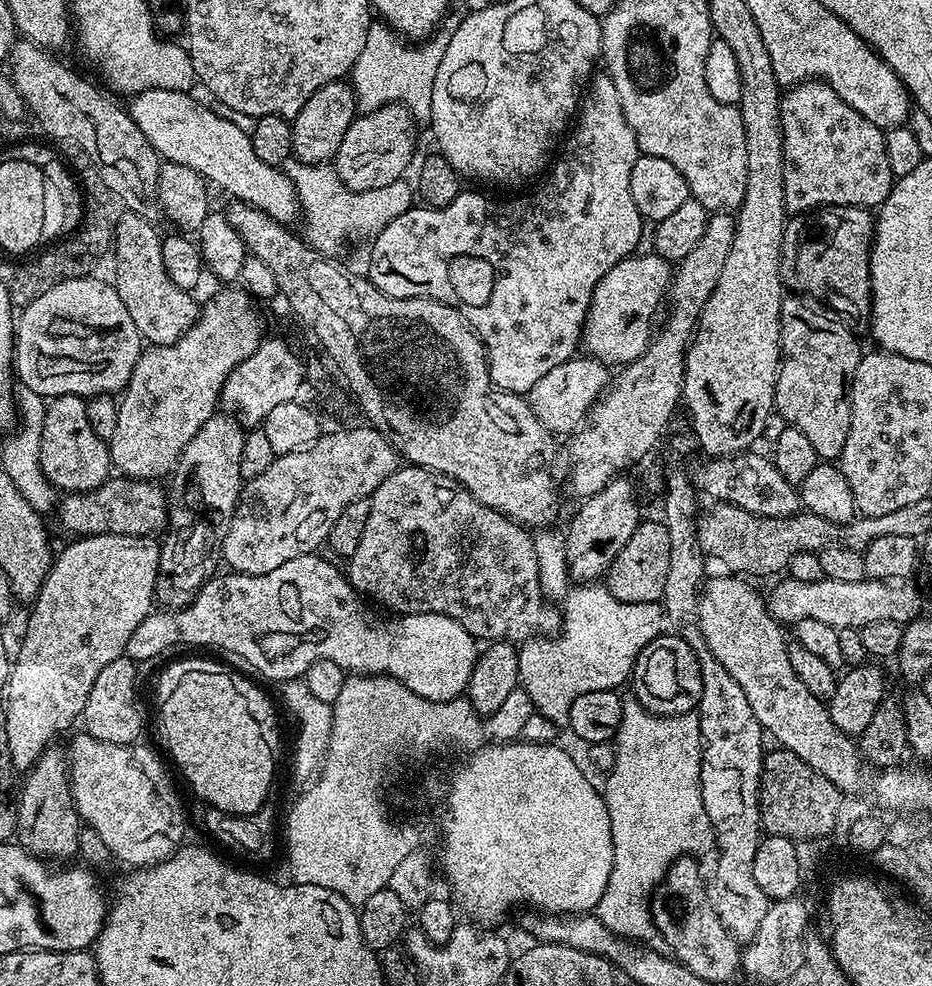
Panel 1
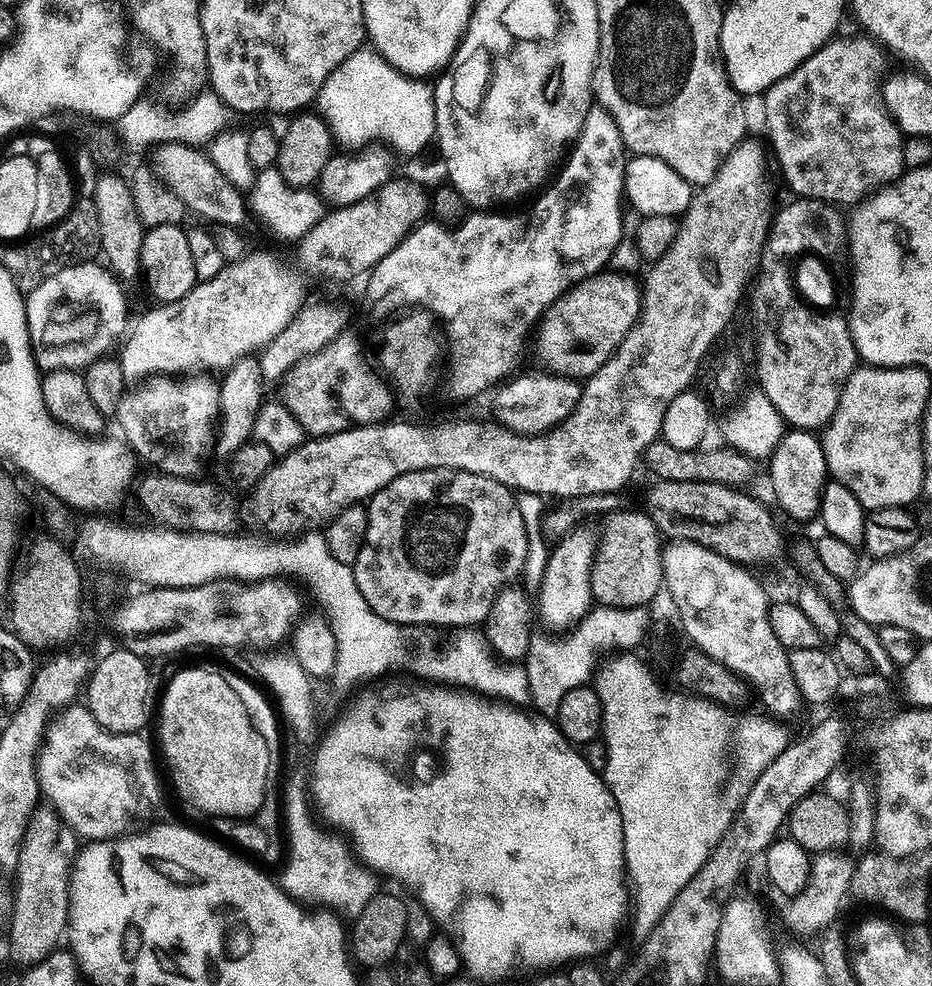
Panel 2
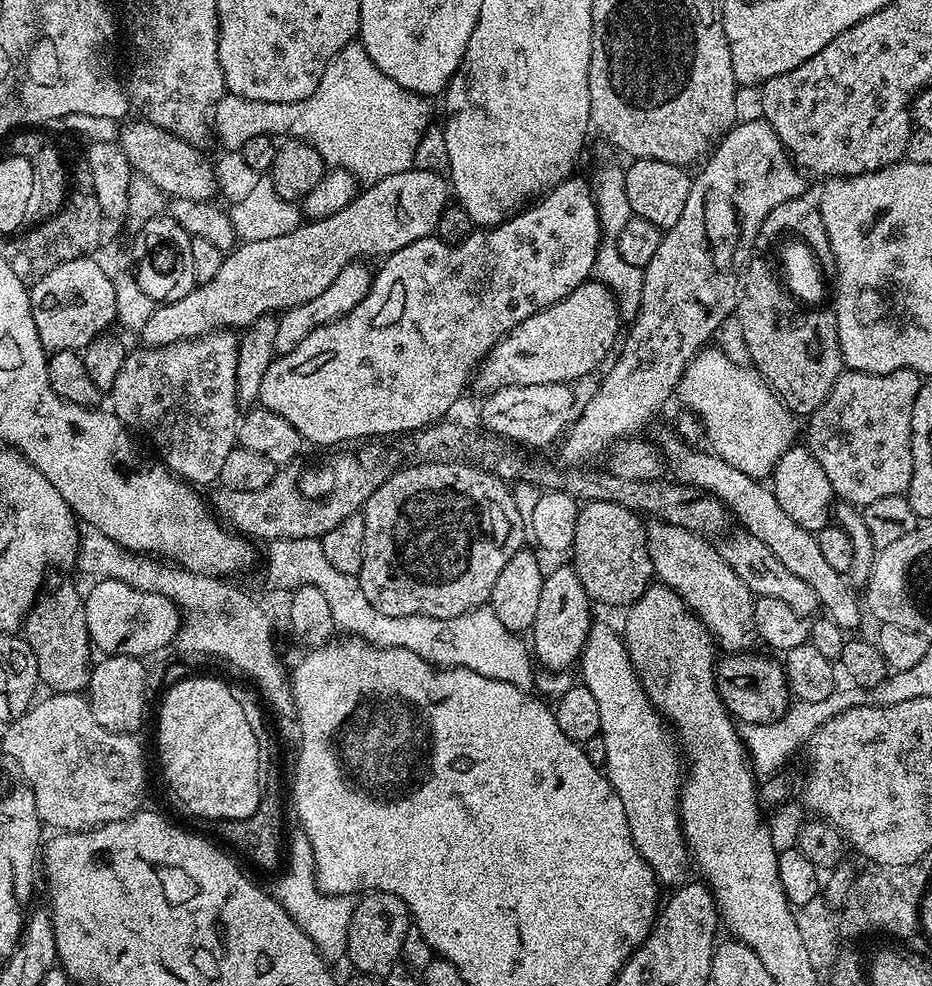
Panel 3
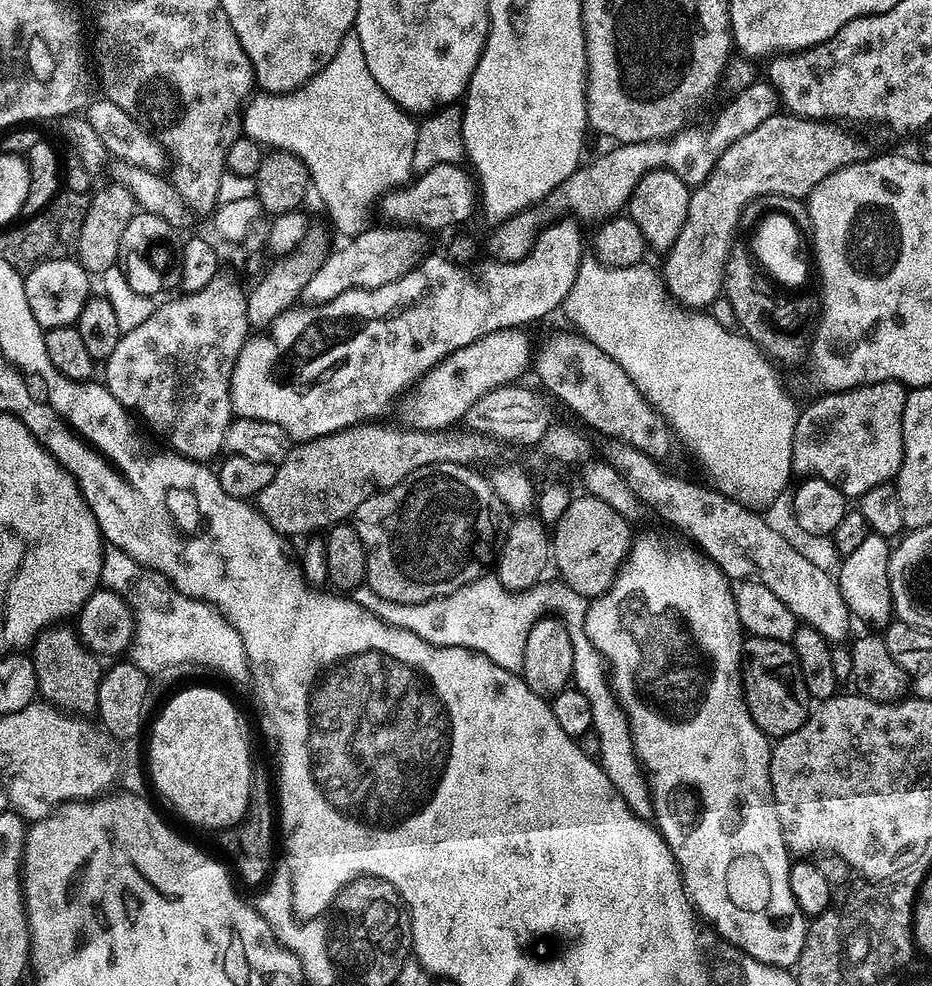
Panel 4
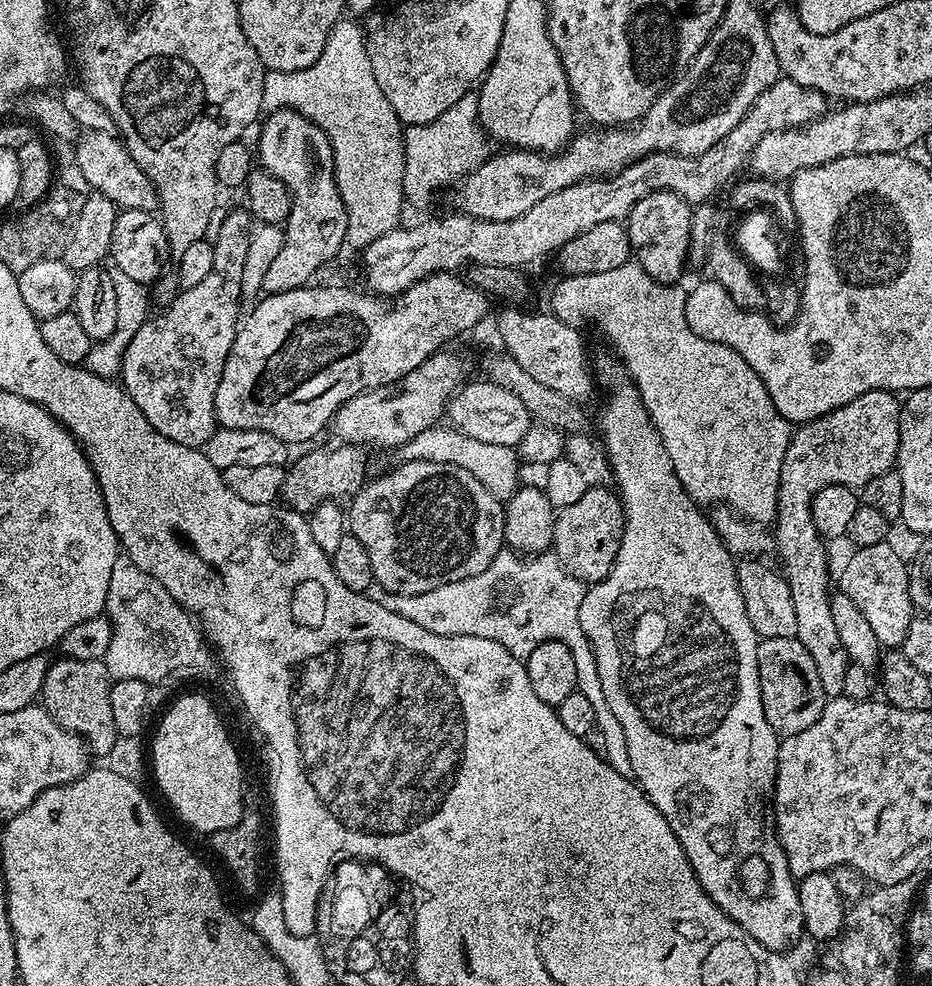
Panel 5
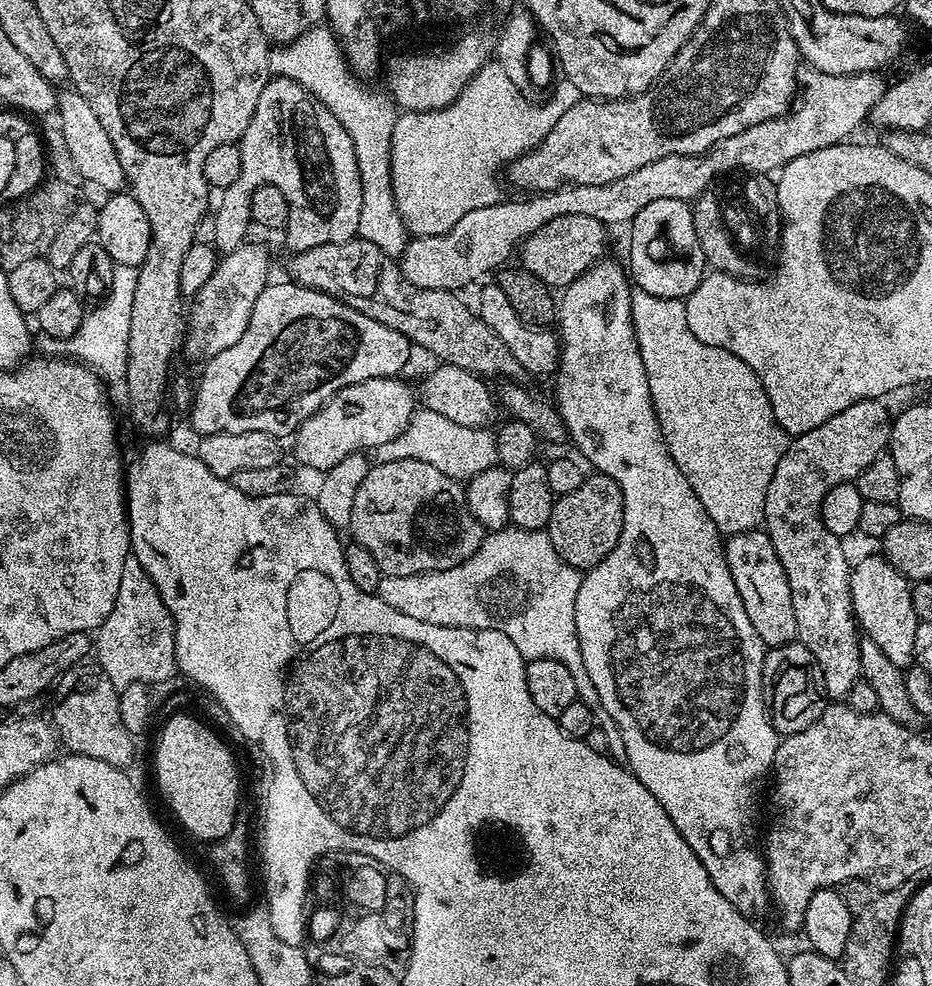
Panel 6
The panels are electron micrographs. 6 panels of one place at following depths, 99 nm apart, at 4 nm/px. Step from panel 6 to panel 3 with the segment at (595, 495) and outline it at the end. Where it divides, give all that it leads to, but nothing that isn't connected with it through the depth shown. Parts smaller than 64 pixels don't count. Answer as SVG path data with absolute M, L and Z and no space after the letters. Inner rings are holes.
M589 500L578 509L570 566L580 579L582 590L597 605L633 604L654 580L645 521L637 513L626 510L626 506L614 502Z

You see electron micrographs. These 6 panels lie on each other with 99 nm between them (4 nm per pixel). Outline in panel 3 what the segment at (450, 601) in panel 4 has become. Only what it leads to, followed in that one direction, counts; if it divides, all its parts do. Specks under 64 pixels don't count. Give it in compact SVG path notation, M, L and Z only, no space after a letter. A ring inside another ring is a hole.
M290 538L273 540L268 548L268 580L276 588L293 590L303 584L316 586L326 598L335 627L341 633L359 636L379 648L405 648L418 654L427 664L449 668L469 668L491 680L510 682L527 689L528 675L534 669L530 648L517 633L506 630L491 606L475 608L454 618L429 616L391 616L381 614L370 606L357 577L342 574L330 566L317 538ZM593 630L588 634L584 650L580 654L578 669L584 677L582 683L594 694L598 701L598 722L602 742L606 742L606 762L604 768L612 789L622 798L622 810L626 814L626 822L630 826L632 844L638 850L647 864L652 868L657 881L661 885L675 885L681 879L684 867L689 867L690 853L684 842L680 829L680 813L678 811L678 793L682 783L682 756L666 727L666 721L650 702L644 693L644 687L636 677L628 651L624 649L623 639L616 636L599 636L599 631Z

